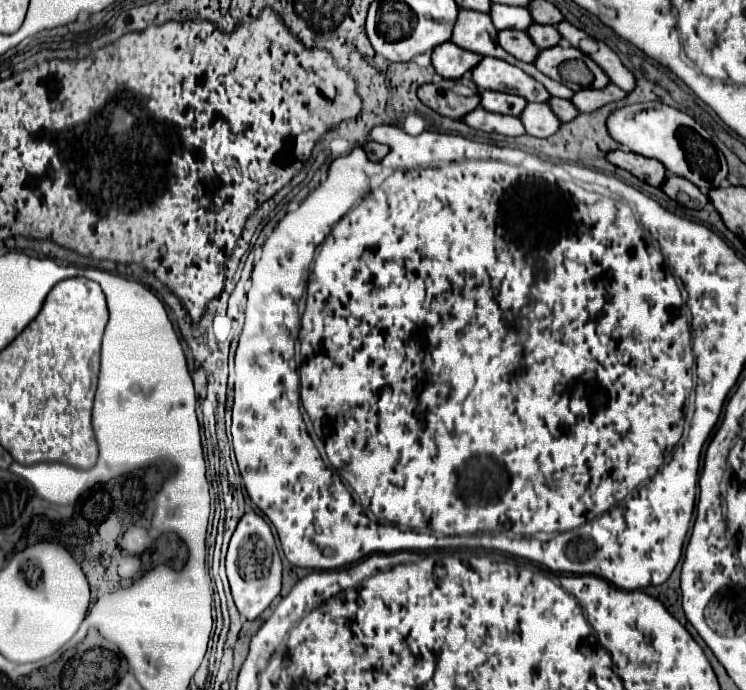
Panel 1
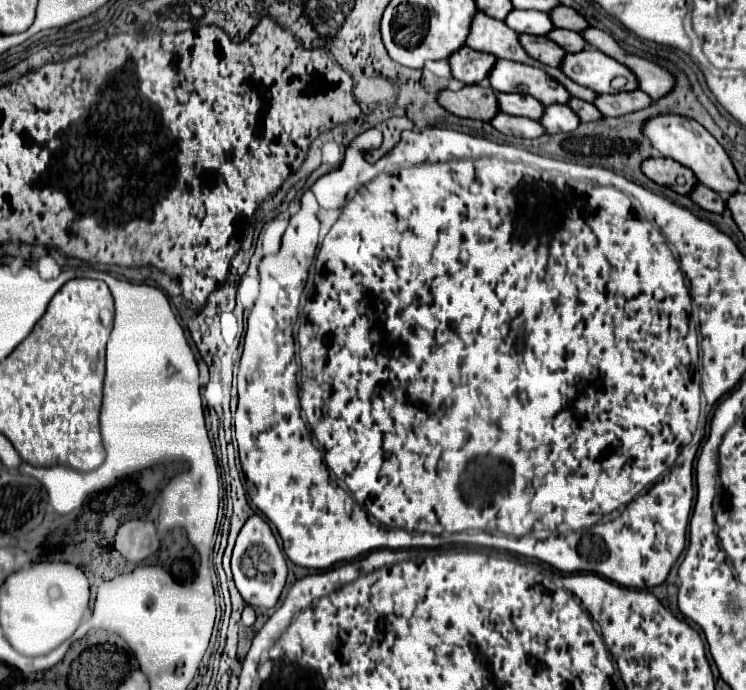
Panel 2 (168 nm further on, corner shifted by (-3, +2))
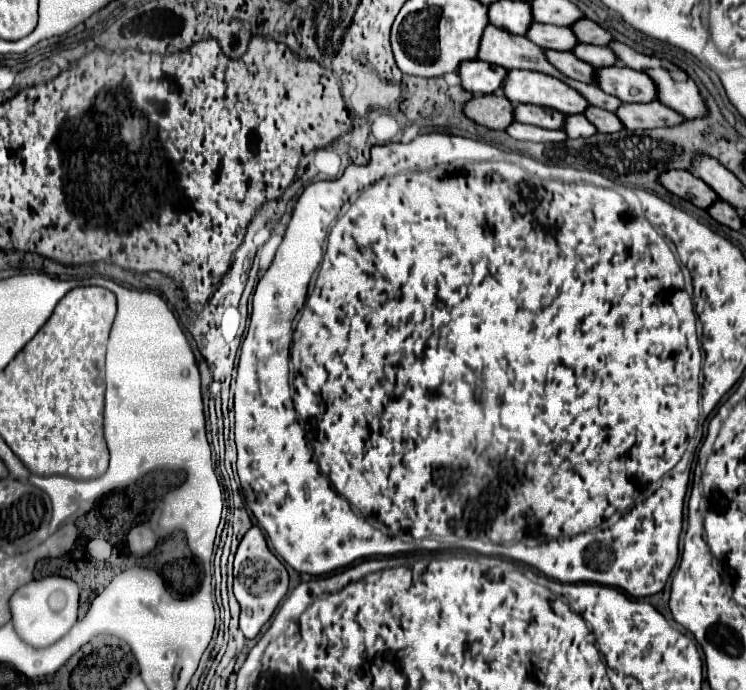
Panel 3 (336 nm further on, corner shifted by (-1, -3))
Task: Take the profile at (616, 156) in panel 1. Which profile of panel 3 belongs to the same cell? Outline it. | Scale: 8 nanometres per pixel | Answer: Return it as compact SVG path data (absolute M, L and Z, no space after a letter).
M667 170L659 176L659 182L675 196L693 202L699 208L711 206L719 196L689 170Z

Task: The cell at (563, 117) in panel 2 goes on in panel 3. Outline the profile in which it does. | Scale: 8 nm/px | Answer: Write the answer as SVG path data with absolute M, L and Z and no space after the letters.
M567 116L567 124L563 126L563 132L569 138L583 138L583 136L591 136L595 134L595 126L589 124L589 120L585 116Z

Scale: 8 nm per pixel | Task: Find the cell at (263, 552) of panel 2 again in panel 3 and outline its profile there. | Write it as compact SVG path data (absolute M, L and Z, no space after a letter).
M253 526L241 540L237 552L235 552L235 582L233 592L237 602L241 604L241 618L239 628L245 634L245 638L255 638L263 624L273 616L277 604L283 600L289 588L289 576L285 566L279 562L279 558L269 550L263 532Z

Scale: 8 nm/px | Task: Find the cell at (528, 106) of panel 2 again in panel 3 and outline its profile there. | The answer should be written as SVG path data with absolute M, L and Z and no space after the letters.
M517 104L515 106L515 120L523 124L533 124L539 128L561 130L565 122L565 114L545 108L545 106L531 106L531 104Z

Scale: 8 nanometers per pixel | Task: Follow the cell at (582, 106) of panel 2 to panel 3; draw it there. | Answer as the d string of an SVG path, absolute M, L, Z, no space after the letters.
M589 106L587 112L583 112L585 118L599 130L599 132L619 132L623 128L623 124L619 122L619 118L613 114L613 112L607 112L607 110L599 110L595 106Z

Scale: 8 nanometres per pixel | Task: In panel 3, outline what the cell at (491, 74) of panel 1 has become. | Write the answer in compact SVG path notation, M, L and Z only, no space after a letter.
M509 70L503 82L503 94L507 96L507 100L511 100L513 104L523 102L523 104L537 104L537 106L547 106L547 108L555 108L563 114L581 114L589 104L587 100L575 92L573 88L569 88L565 82L541 74L541 72L533 72L533 70Z

